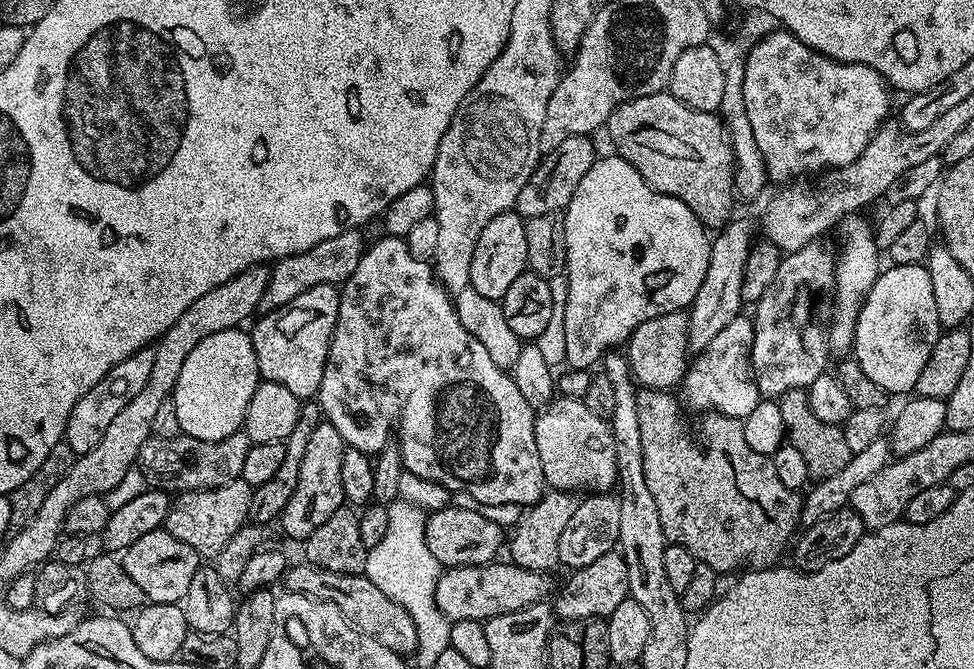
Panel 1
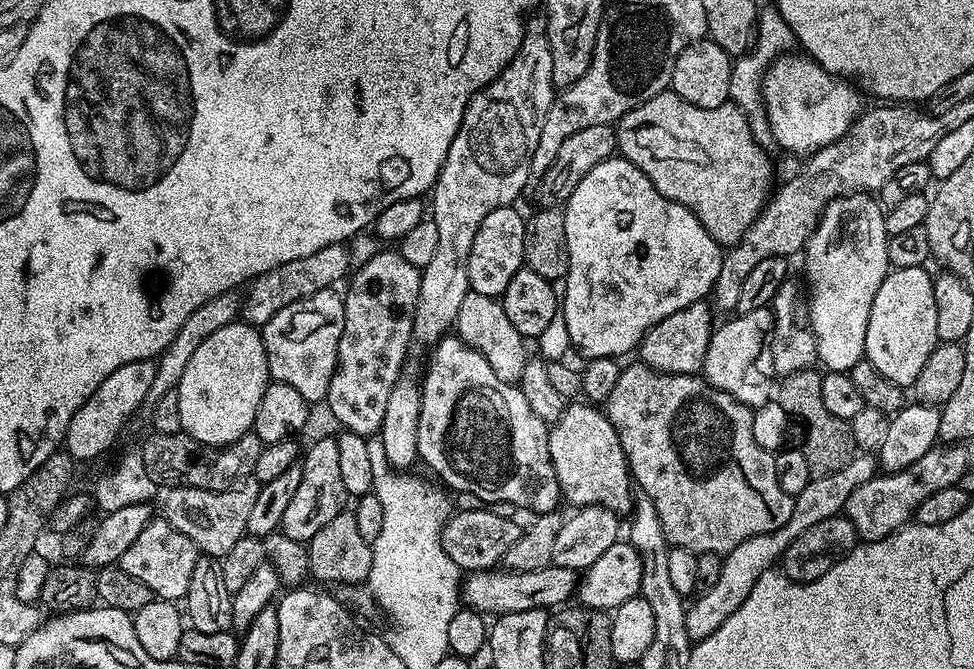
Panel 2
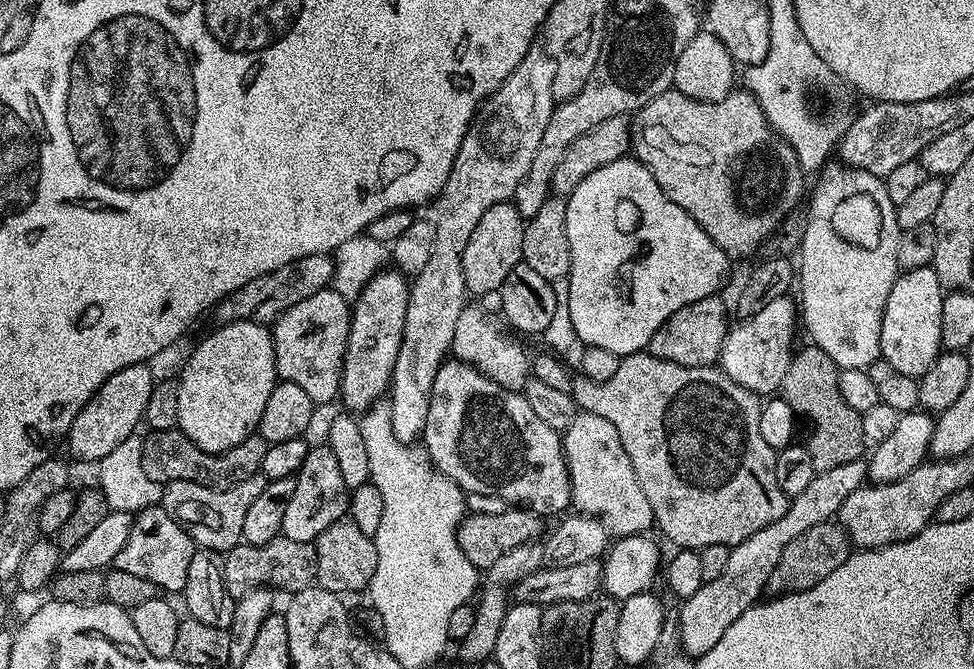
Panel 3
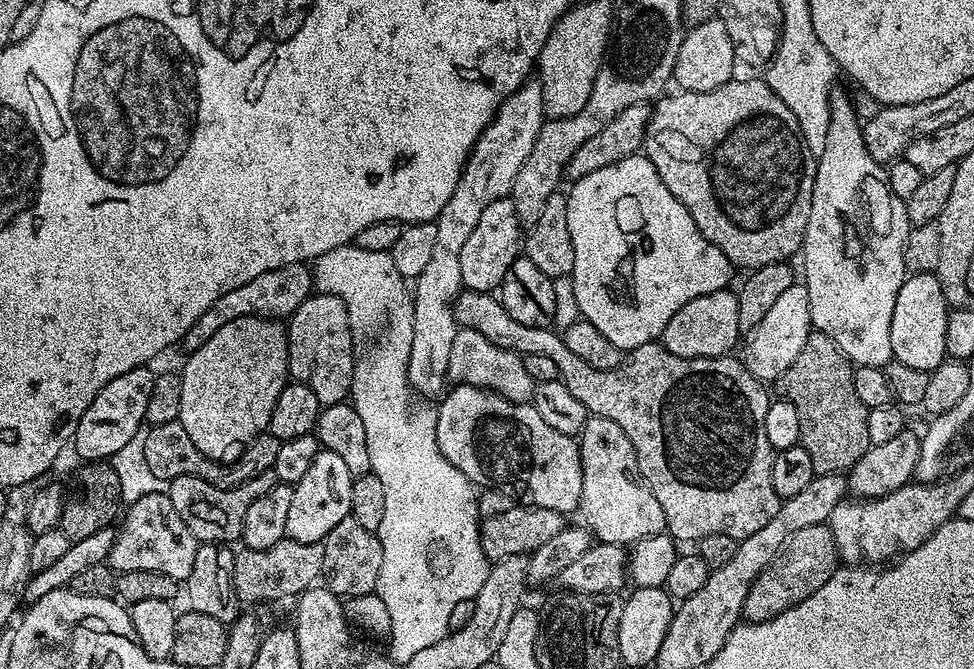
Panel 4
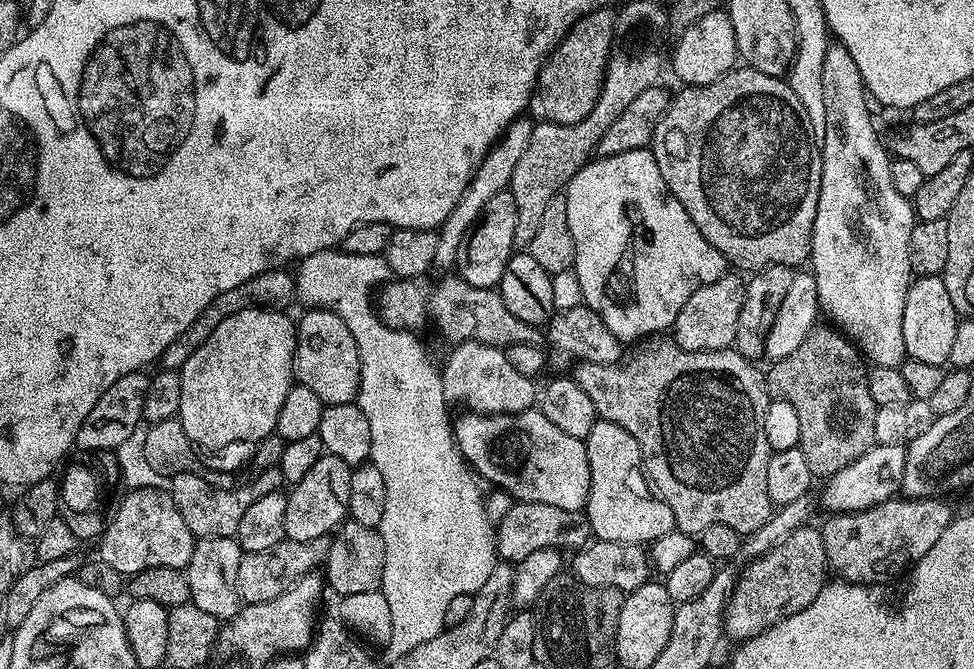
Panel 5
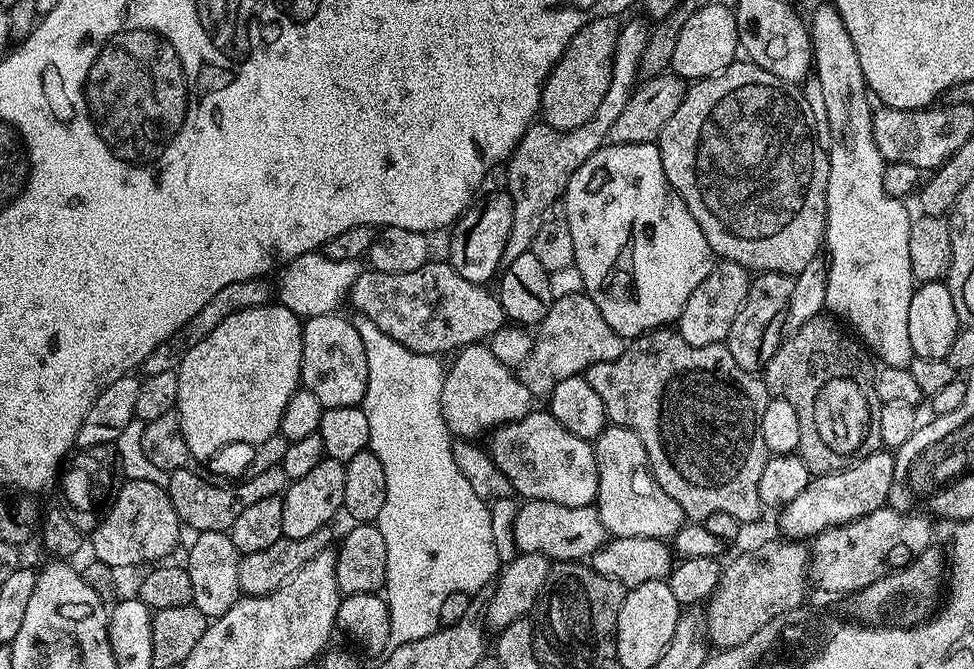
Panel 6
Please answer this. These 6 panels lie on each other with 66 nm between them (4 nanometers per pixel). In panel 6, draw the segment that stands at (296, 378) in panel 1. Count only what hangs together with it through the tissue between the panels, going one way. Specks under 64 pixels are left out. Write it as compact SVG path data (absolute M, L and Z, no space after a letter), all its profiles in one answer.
M317 314L303 321L302 330L302 366L300 382L303 387L312 391L314 398L322 402L325 408L334 406L363 405L366 394L366 352L362 346L362 338L358 334L355 323L351 319L340 316L344 314Z

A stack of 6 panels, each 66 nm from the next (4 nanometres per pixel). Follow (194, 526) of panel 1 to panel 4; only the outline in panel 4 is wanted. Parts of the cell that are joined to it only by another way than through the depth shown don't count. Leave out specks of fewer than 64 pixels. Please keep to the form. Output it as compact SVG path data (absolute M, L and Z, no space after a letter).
M263 472L242 482L242 486L234 486L230 490L218 490L218 486L210 486L210 482L202 478L183 476L167 481L166 491L170 502L174 502L174 510L178 510L178 518L182 518L186 526L190 526L197 541L228 546L233 543L231 540L234 542L240 540L246 510L250 510L254 501L262 498L262 494L266 494L266 490L273 488L277 482L275 474Z

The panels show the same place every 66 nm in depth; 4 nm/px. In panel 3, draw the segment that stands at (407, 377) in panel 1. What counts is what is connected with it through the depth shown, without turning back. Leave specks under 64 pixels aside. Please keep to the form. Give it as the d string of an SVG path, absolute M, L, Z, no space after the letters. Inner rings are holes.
M385 270L377 274L374 278L370 278L370 282L362 290L360 297L351 305L350 311L352 313L352 321L350 322L350 334L348 335L348 341L346 342L346 354L344 355L344 365L342 366L342 382L340 383L340 394L338 397L339 403L344 403L349 413L363 414L372 407L374 398L380 392L380 387L385 387L386 382L391 381L392 378L392 363L398 358L398 350L400 349L400 343L404 337L404 319L406 318L406 306L408 305L408 290L410 287L409 277L405 276L403 272L399 270ZM458 359L445 360L438 370L430 398L430 410L426 414L422 444L432 459L432 465L464 489L465 493L500 496L508 505L527 508L541 518L559 517L569 511L572 491L561 433L546 426L546 422L534 414L534 409L523 394L508 392L498 386L498 382L486 378L476 368Z

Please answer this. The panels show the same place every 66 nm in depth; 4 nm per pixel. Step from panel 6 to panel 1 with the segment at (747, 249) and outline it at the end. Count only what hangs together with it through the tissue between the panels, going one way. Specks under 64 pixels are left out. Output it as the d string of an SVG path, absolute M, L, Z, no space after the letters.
M665 90L617 104L607 132L615 155L630 162L654 190L686 202L705 229L719 230L729 223L734 201L733 150L725 122L717 113L694 110Z

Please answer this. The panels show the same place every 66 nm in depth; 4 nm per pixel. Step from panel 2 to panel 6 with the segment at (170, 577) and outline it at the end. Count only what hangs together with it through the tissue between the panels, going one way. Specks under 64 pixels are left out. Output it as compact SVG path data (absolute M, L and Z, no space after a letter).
M125 479L117 488L116 497L108 505L102 519L90 533L91 555L106 562L106 566L113 570L136 568L139 564L152 566L169 559L167 556L180 540L180 528L182 521L174 510L174 502L165 485Z

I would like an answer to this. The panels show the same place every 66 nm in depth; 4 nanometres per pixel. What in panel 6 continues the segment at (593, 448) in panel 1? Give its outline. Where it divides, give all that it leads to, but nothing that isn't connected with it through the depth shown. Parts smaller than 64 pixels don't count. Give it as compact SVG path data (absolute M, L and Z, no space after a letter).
M605 427L594 441L598 462L598 490L594 507L600 516L602 526L606 526L609 537L654 538L667 541L686 522L683 510L658 486L648 469L646 450L642 438L629 428Z

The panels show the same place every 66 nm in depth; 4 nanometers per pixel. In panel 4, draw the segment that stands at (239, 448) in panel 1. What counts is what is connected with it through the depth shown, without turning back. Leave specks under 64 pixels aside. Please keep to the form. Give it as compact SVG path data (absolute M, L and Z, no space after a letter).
M175 420L165 424L151 425L143 433L142 443L146 454L146 466L150 466L154 478L158 478L161 482L189 476L190 478L202 478L210 482L210 486L218 486L218 490L230 490L234 486L242 486L242 482L258 474L271 472L274 458L278 456L282 441L274 438L265 430L239 449L240 457L233 464L224 464L228 462L221 462L219 459L202 454L198 446L190 442L190 434L186 434L179 420Z

